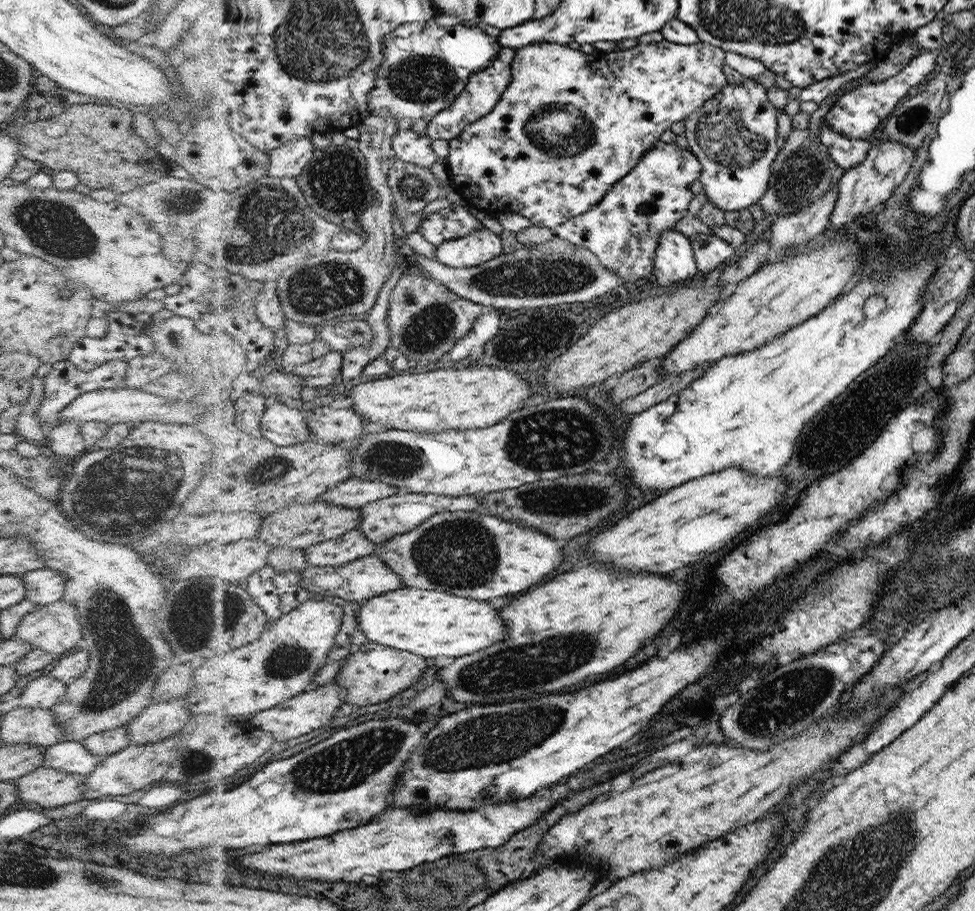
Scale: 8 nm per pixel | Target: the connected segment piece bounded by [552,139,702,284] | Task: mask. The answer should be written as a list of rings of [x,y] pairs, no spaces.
[[[658,139],[644,152],[634,168],[606,192],[606,196],[600,200],[600,204],[596,204],[592,210],[576,216],[564,224],[554,227],[553,234],[574,247],[592,252],[606,268],[614,271],[624,284],[635,282],[653,272],[653,267],[656,266],[660,233],[665,232],[667,228],[673,228],[674,224],[686,217],[688,204],[694,196],[690,192],[690,184],[700,180],[701,173],[702,164],[690,149]]]

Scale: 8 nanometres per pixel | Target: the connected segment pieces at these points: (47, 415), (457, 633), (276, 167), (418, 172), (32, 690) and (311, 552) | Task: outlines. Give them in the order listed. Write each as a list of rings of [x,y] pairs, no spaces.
[[[68,359],[56,362],[50,371],[44,378],[45,391],[43,394],[42,402],[37,412],[37,418],[41,425],[45,426],[45,430],[50,426],[58,422],[60,412],[63,408],[66,408],[77,396],[98,389],[120,389],[125,388],[125,376],[127,366],[129,365],[126,360],[111,360],[101,364],[94,370],[80,370],[76,368],[72,362]]]
[[[408,586],[362,603],[359,622],[370,642],[409,651],[426,659],[432,656],[454,659],[474,654],[504,638],[506,632],[498,618],[498,610],[490,608],[486,602]]]
[[[305,136],[287,142],[284,146],[270,152],[270,155],[272,164],[269,176],[275,178],[300,176],[304,172],[304,168],[307,168],[316,156],[313,136]]]
[[[399,159],[398,162],[392,168],[391,174],[389,175],[389,182],[393,188],[393,194],[395,195],[395,208],[397,210],[398,217],[401,221],[408,218],[413,213],[423,212],[426,210],[426,206],[434,200],[444,197],[448,198],[452,202],[452,206],[462,206],[462,208],[467,208],[475,218],[478,218],[482,225],[489,229],[492,233],[500,235],[503,226],[498,222],[496,217],[487,216],[486,212],[480,211],[475,207],[470,206],[469,204],[464,203],[462,200],[462,195],[456,191],[453,184],[444,186],[438,182],[436,174],[430,169],[426,169],[419,164],[414,164],[413,162],[404,162],[402,159]]]
[[[51,675],[36,678],[23,688],[19,706],[52,708],[65,697],[66,690],[66,685]]]
[[[358,528],[344,536],[311,546],[306,550],[306,557],[314,567],[338,567],[374,555],[379,547]]]

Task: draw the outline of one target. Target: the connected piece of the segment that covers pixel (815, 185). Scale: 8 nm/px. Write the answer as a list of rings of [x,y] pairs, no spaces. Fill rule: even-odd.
[[[794,129],[772,164],[769,188],[760,201],[762,210],[773,218],[794,215],[818,201],[830,187],[836,187],[845,170],[833,161],[829,148],[807,129]]]

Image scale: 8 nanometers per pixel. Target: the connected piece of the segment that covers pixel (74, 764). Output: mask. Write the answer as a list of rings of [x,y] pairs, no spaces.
[[[62,740],[45,747],[41,765],[46,768],[57,768],[85,779],[103,758],[104,756],[92,754],[81,741]]]

